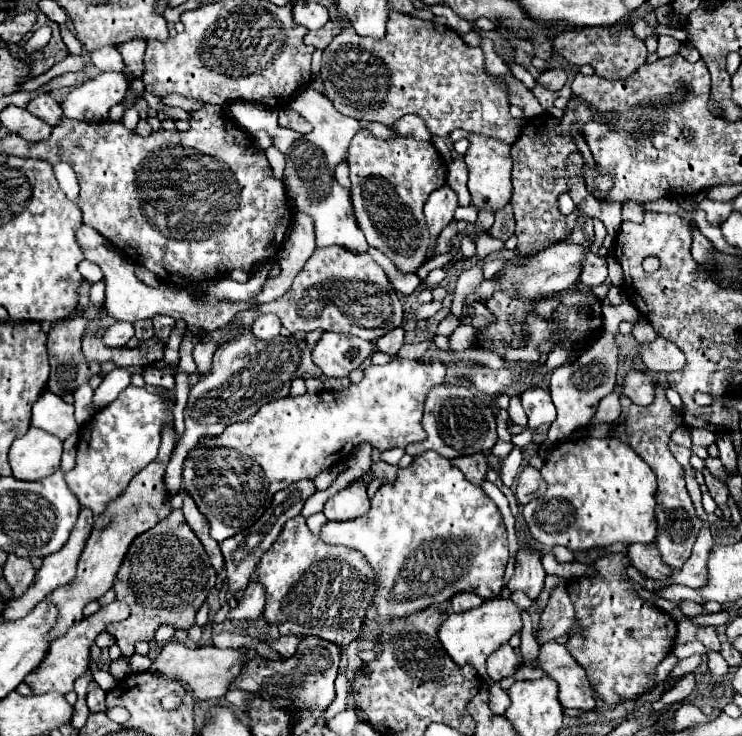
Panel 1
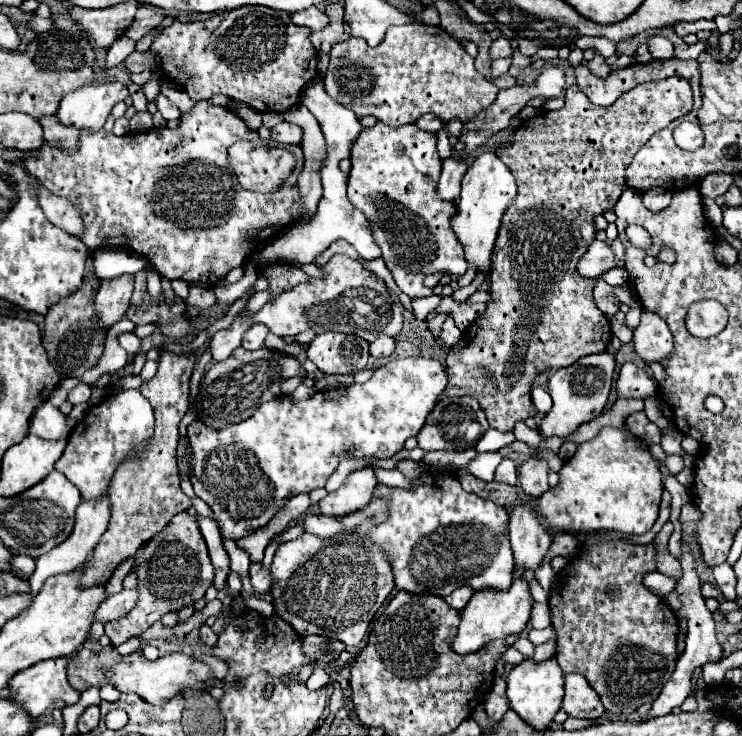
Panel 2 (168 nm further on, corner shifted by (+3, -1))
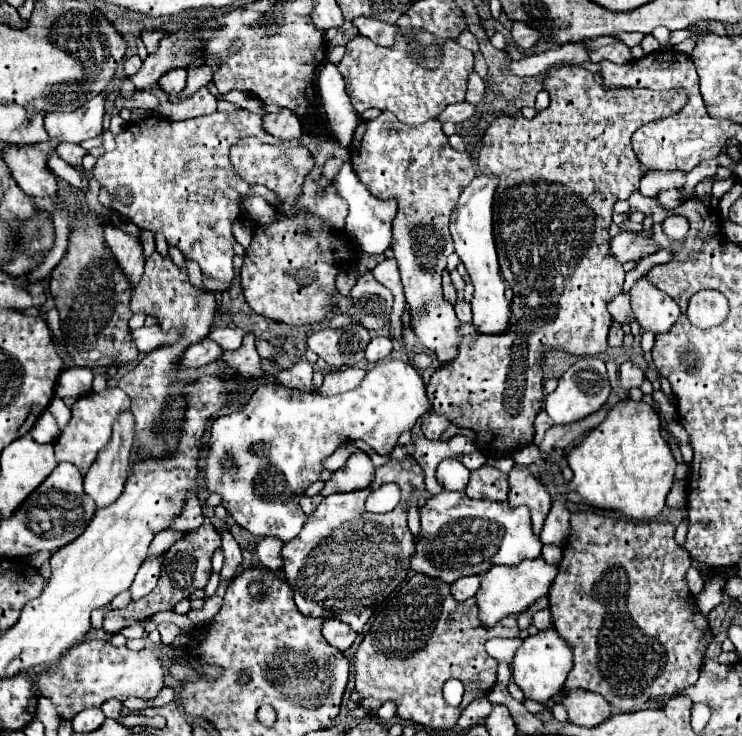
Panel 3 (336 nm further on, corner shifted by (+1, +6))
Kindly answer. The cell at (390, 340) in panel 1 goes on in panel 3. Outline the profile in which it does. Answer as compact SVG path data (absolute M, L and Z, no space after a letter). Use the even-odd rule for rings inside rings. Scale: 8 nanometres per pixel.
M374 336L366 348L366 360L378 362L384 360L392 352L392 338L390 336Z

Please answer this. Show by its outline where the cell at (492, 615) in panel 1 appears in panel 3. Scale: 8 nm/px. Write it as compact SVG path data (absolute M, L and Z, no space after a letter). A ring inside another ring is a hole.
M542 556L534 560L524 560L518 566L492 566L482 576L482 586L476 594L480 608L480 622L484 626L494 626L504 616L522 614L530 604L534 604L538 598L548 594L548 588L554 582L556 574L558 574L558 566L548 564Z

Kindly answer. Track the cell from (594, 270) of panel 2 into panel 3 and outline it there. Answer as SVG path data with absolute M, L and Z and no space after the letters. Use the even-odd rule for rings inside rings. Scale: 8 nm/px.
M620 232L610 240L610 250L620 262L628 262L650 256L658 252L660 246L648 236L640 236L636 232Z

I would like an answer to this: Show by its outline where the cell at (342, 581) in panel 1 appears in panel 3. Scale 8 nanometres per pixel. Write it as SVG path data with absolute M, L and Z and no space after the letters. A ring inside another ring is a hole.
M406 458L400 462L386 462L384 466L376 468L374 482L356 492L332 494L324 498L318 508L310 514L306 526L302 528L302 538L294 538L292 542L284 544L282 558L284 558L284 576L294 590L294 602L304 616L322 616L322 618L342 618L342 622L350 624L356 632L362 632L366 620L374 614L376 606L408 576L410 558L416 554L416 538L408 530L406 514L410 508L410 498L414 490L424 490L424 472L414 458ZM386 482L396 482L402 488L400 504L388 514L372 514L364 508L364 500L368 492L380 488Z

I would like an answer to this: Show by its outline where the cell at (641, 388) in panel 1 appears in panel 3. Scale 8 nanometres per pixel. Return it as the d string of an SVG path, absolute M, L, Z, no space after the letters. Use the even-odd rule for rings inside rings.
M630 360L620 366L618 374L620 374L620 384L626 390L630 390L634 386L642 386L642 382L644 382L644 372L634 362L630 362Z

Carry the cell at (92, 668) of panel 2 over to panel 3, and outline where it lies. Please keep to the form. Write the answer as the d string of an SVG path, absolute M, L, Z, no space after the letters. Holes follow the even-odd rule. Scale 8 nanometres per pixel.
M84 640L66 650L66 654L62 654L54 666L40 672L36 686L40 694L54 704L60 718L72 720L78 712L94 706L100 708L110 698L154 698L164 686L164 674L164 662L146 648L134 652L126 646L114 646L106 640Z

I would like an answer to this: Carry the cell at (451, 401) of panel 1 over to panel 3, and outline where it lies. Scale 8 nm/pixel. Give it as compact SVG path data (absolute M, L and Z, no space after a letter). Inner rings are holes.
M428 412L422 418L422 432L428 440L440 440L442 432L448 426L450 426L450 422L446 422L446 418L440 418L440 414L434 414L434 412Z

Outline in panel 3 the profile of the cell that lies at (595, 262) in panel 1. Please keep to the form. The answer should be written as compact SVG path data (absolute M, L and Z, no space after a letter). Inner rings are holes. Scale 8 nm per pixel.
M618 294L614 298L614 302L610 302L608 306L612 318L620 324L632 324L636 318L634 318L634 312L630 308L630 294Z

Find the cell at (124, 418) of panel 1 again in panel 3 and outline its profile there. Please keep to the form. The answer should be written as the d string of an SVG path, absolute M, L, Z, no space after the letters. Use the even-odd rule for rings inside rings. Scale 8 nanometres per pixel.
M106 388L104 392L94 392L90 396L82 396L76 400L76 404L70 408L72 410L72 418L66 424L66 428L60 432L60 438L54 442L54 450L56 450L56 460L68 460L74 466L78 466L80 474L84 476L94 458L98 456L98 452L108 444L110 434L112 434L112 422L116 420L116 416L130 408L130 398L124 390L120 388Z

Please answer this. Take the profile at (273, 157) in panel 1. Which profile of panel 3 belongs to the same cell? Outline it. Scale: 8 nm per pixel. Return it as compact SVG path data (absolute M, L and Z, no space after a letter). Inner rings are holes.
M233 90L222 95L221 99L232 102L238 107L247 109L250 112L260 114L262 117L267 114L265 108L261 106L262 103L259 102L260 100L256 99L254 96L246 92Z

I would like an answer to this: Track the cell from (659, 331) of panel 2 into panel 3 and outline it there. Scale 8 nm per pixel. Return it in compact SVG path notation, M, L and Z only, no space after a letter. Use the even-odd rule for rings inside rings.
M646 276L638 278L630 290L630 302L642 330L660 334L680 318L678 304L662 290L658 290Z

